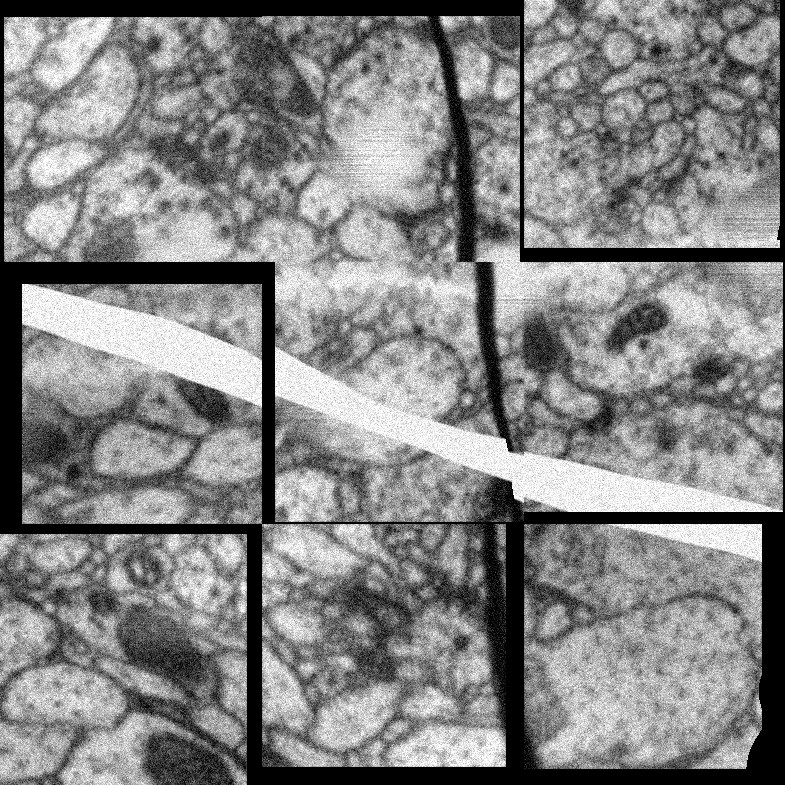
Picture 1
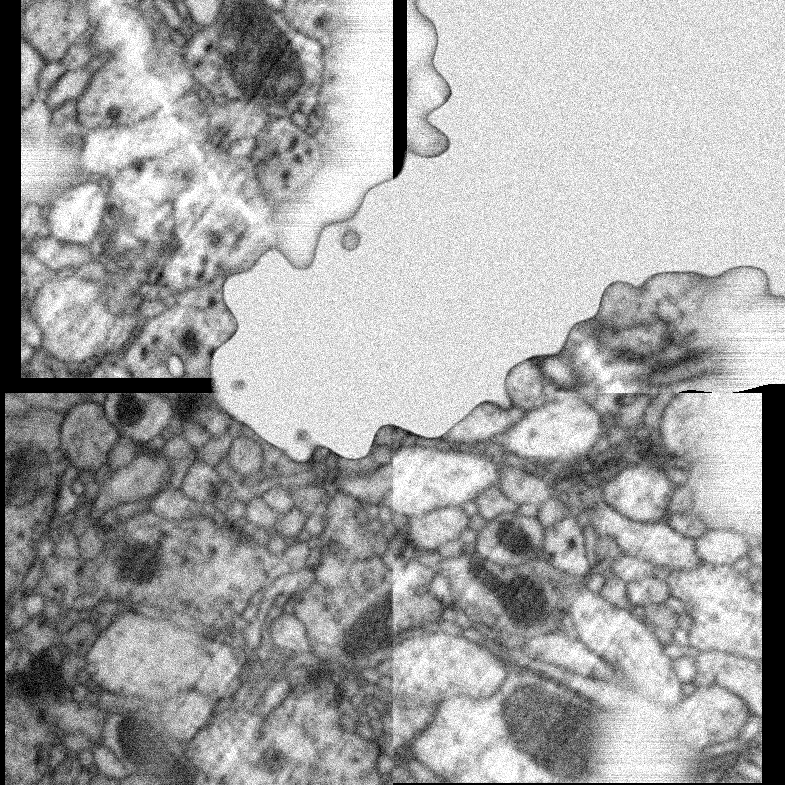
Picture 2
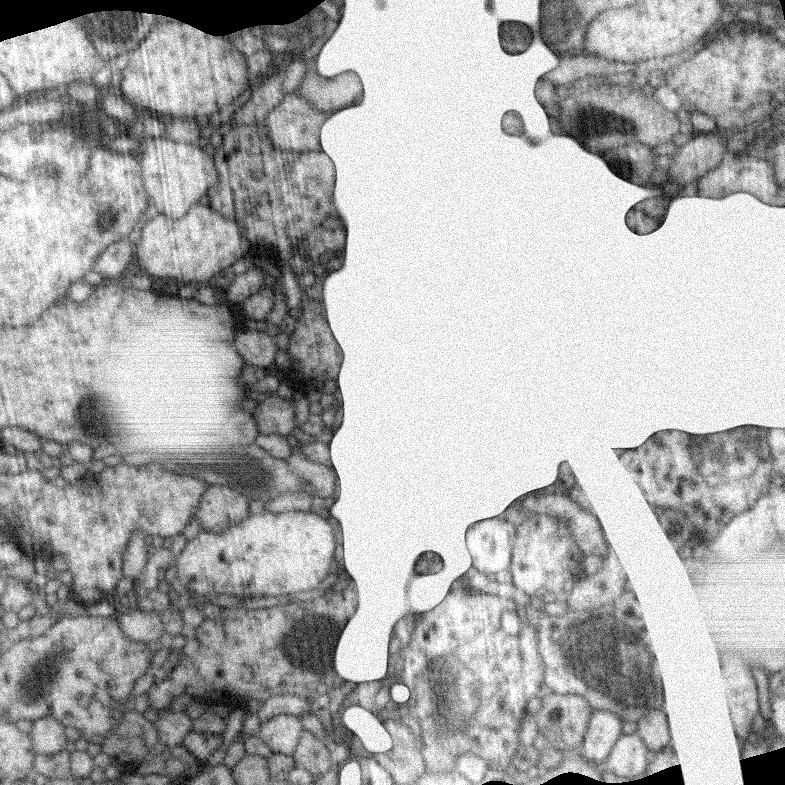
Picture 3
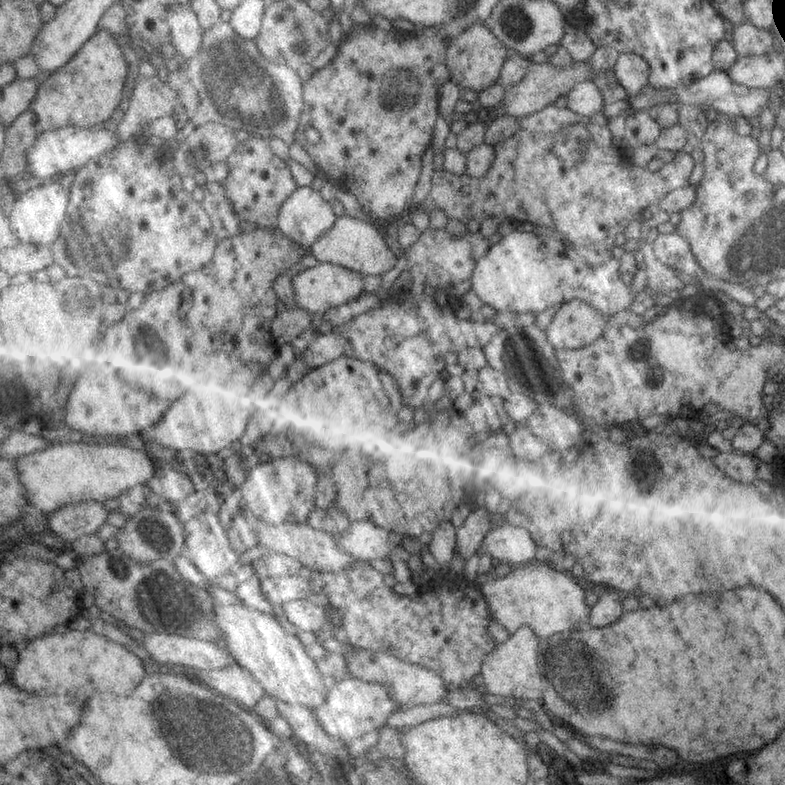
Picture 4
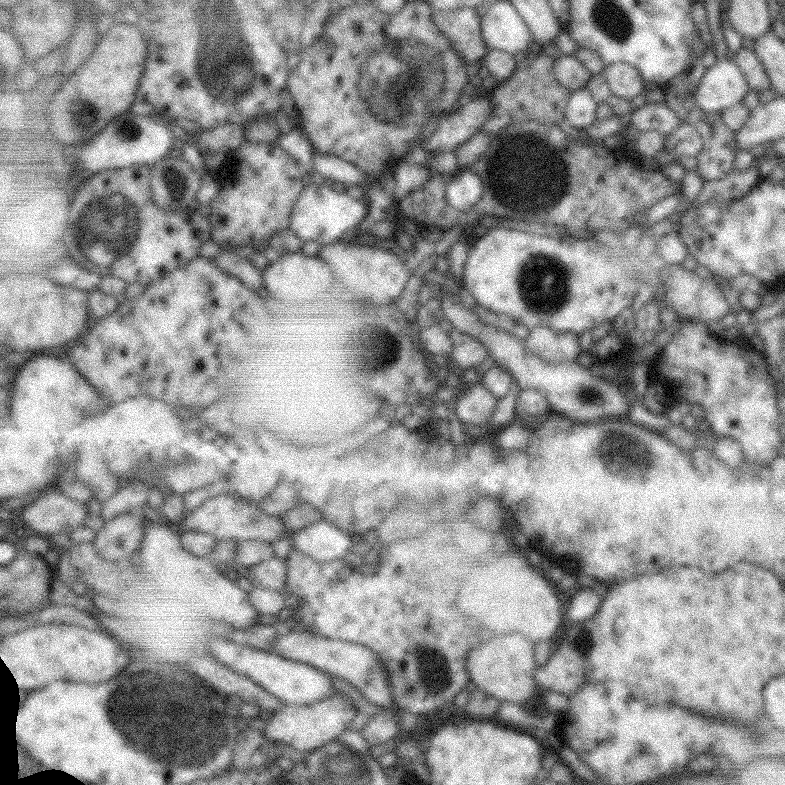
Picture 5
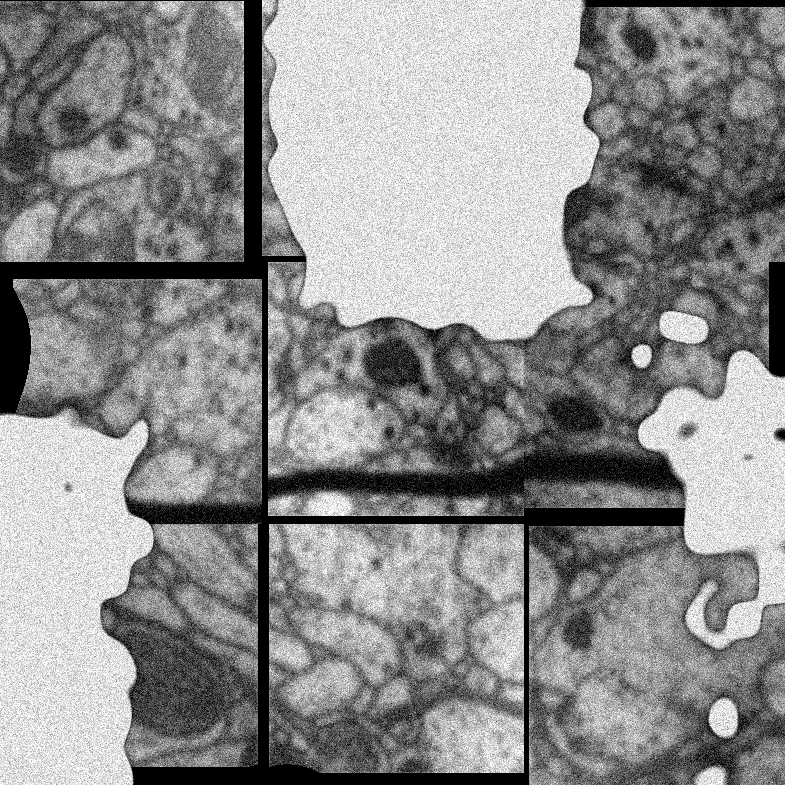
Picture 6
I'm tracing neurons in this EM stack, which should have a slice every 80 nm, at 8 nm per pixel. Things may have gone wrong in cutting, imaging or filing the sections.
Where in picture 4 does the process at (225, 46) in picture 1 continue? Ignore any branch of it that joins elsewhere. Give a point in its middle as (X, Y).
(187, 32)

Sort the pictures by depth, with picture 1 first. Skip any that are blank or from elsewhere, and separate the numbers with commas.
1, 4, 2, 3, 6, 5

